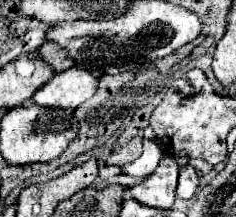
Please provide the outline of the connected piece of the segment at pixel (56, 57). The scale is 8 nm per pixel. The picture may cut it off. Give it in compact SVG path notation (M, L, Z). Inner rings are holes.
M50 41L40 47L40 57L42 57L48 65L56 67L56 71L66 71L66 69L72 69L72 67L74 67L74 61L72 61L72 57L64 51L64 47L60 47L60 45L56 45L56 43L50 43Z

